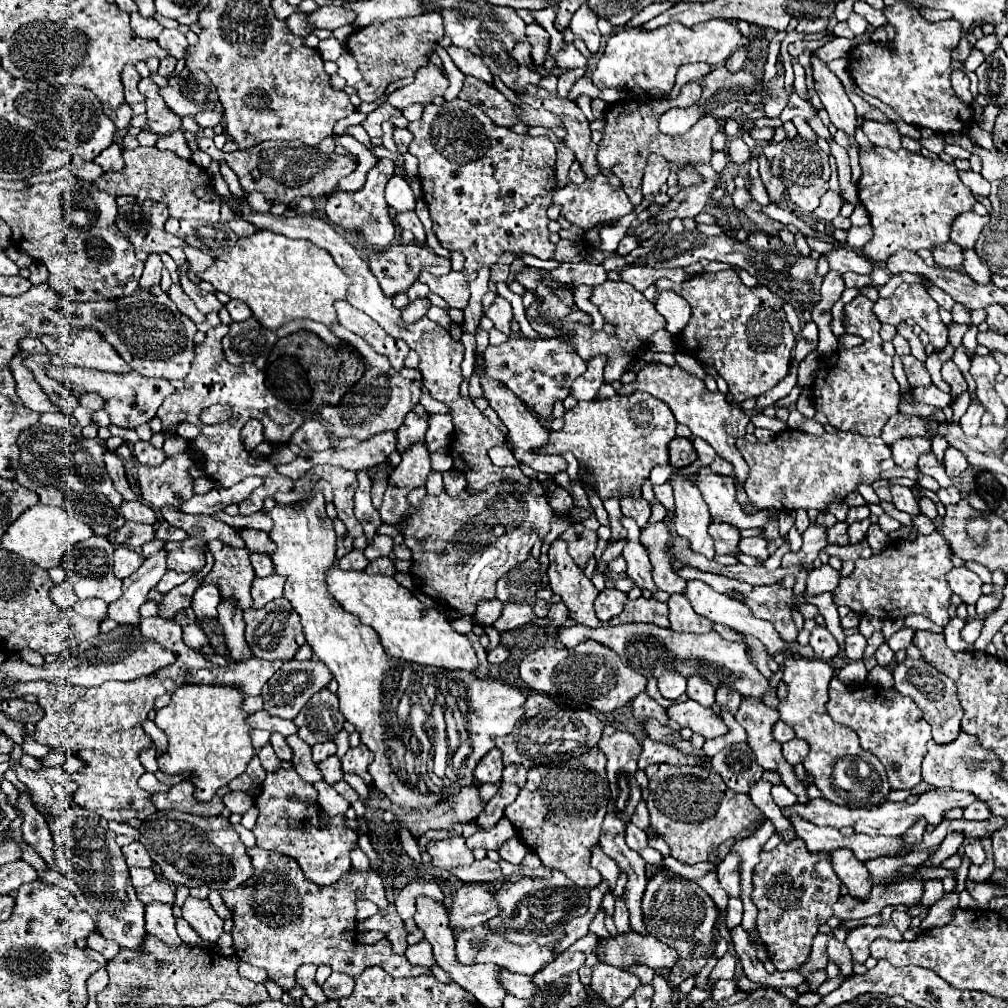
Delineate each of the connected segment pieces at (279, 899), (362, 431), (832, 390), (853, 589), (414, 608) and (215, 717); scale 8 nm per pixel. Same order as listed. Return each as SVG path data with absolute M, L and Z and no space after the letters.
M253 846L247 848L247 854L251 856L257 874L253 874L243 886L221 892L225 904L233 912L235 954L249 964L267 970L269 978L285 992L295 986L295 972L301 964L329 966L333 972L353 978L367 966L381 966L397 978L431 972L425 966L411 966L405 956L397 956L387 938L371 946L357 942L357 900L371 900L373 904L389 906L383 880L377 872L347 872L331 886L317 886L303 876L303 870L295 860L275 850Z
M367 368L363 378L341 398L335 406L325 406L321 410L321 418L329 424L331 434L335 438L359 438L361 442L385 432L385 430L397 430L403 424L403 418L407 416L413 405L419 402L422 394L422 376L419 370L403 370L403 372L383 372L381 368Z
M865 296L853 298L843 308L843 324L847 334L857 334L863 338L863 344L855 348L839 347L833 358L833 364L821 364L813 380L815 410L823 412L839 430L853 430L863 436L879 436L887 420L899 412L899 384L893 376L893 356L883 352L883 340L879 336L881 322L873 314L873 302Z
M937 530L929 536L917 536L915 540L895 540L883 552L855 560L853 574L849 578L841 578L835 588L835 604L845 604L861 616L875 616L881 620L923 614L935 624L947 626L947 608L953 592L945 576L953 568L951 556L951 546L947 546L947 540Z
M333 566L327 572L327 586L343 610L355 614L363 624L375 628L389 656L447 670L477 670L477 656L469 640L455 632L443 614L439 614L435 608L427 608L395 578L369 576L367 572L343 572Z
M187 684L187 686L181 686L175 690L169 706L157 710L155 724L165 732L167 742L169 742L167 750L157 756L159 770L169 776L187 774L189 776L187 780L191 780L191 784L195 786L195 798L199 802L209 802L221 786L227 786L235 776L241 776L245 772L249 760L255 754L255 750L251 746L251 738L249 738L251 726L245 722L245 718L249 714L241 710L241 702L243 702L241 690L235 690L231 686Z

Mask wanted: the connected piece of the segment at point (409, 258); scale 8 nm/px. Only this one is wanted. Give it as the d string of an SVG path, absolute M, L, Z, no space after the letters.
M401 244L401 246L389 246L383 252L371 252L367 256L367 262L369 262L371 272L377 276L379 284L381 284L381 290L383 290L383 294L387 298L393 298L399 292L407 292L413 286L413 282L419 278L419 274L423 270L429 270L435 276L443 276L443 274L447 274L451 270L449 258L437 256L435 252L431 252L429 248L419 246L419 244L409 244L409 246Z

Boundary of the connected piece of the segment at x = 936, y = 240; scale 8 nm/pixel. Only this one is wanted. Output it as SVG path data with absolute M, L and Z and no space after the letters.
M875 146L871 150L861 150L859 152L859 162L861 162L861 180L859 180L859 200L869 212L871 228L873 228L873 238L861 248L861 252L877 264L887 262L891 254L897 250L919 250L919 248L929 248L939 246L943 242L949 242L951 232L951 222L961 214L961 212L971 212L977 202L971 190L963 186L959 180L959 172L955 164L945 164L943 160L929 160L921 154L907 152L905 148L899 148L897 152L889 148Z

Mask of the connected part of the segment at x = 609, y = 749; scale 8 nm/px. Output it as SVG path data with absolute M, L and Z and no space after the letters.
M615 732L613 736L607 736L607 738L601 738L599 740L599 748L601 752L605 752L607 756L607 778L609 778L609 784L611 784L611 798L609 798L609 806L607 806L607 814L605 814L605 820L603 820L603 830L601 830L601 840L599 840L599 846L601 850L613 858L619 868L629 876L629 882L625 886L625 898L627 898L627 908L629 908L629 914L631 914L631 928L635 932L645 932L645 926L643 926L643 912L641 912L641 898L643 898L643 892L645 892L645 884L647 884L647 876L645 876L645 860L635 852L631 850L627 844L625 844L625 828L627 828L627 822L631 822L631 816L635 812L635 806L639 804L641 800L641 788L635 780L635 770L637 770L637 760L639 760L639 742L633 738L633 734L629 732Z

